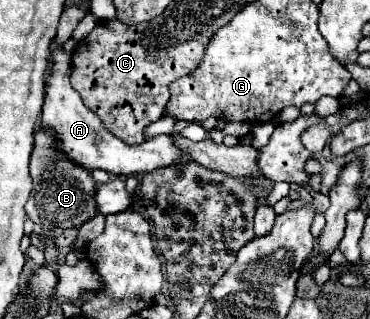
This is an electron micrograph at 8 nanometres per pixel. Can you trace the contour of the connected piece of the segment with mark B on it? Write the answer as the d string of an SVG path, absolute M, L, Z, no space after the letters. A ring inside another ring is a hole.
M38 129L34 135L34 151L30 157L30 177L34 181L34 189L26 203L26 213L36 225L46 231L80 227L80 223L96 215L96 183L90 173L78 169L72 161L66 161L66 157L56 151L54 137L50 135L52 133L46 129Z

